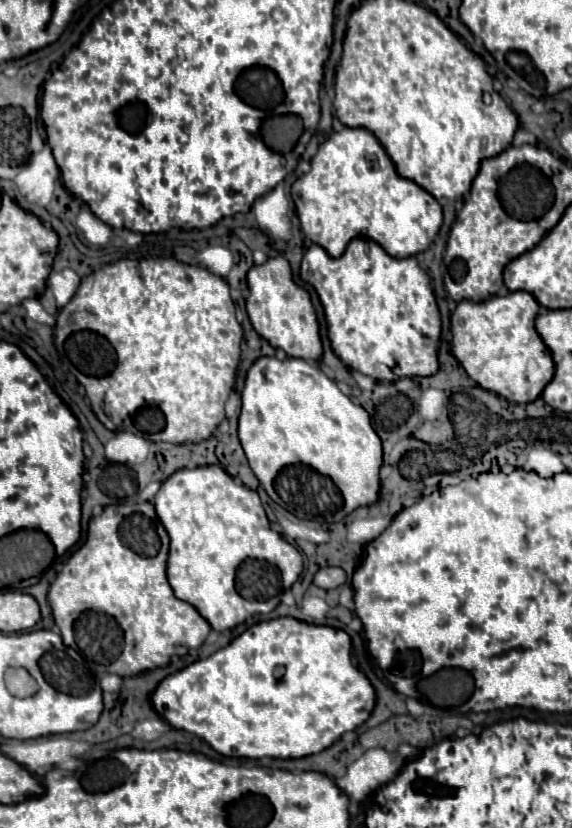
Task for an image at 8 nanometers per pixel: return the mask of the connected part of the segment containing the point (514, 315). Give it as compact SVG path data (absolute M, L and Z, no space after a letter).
M509 292L507 296L495 296L483 302L469 302L463 300L457 304L455 312L451 314L451 354L459 360L459 364L465 368L465 372L485 390L495 392L509 402L523 404L533 402L547 382L551 382L555 366L551 352L543 344L541 336L535 330L535 316L539 312L539 304L535 296L529 292Z

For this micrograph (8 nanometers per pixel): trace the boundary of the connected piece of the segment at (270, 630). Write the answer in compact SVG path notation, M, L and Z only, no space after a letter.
M273 618L273 620L265 620L265 622L251 626L241 636L237 636L229 646L217 650L209 658L193 662L187 668L167 676L165 680L161 680L157 684L157 688L151 692L149 700L151 700L151 706L155 708L155 712L159 716L163 716L173 728L179 728L179 730L185 730L189 734L199 736L215 752L219 752L223 756L229 756L229 758L265 758L265 756L269 756L269 758L303 758L303 756L311 756L311 754L317 754L317 752L329 748L341 734L355 730L359 724L363 724L369 718L369 714L375 706L373 686L365 678L365 674L359 672L351 664L349 650L351 650L351 640L343 630L335 630L329 626L313 626L307 622L299 622L295 618Z

